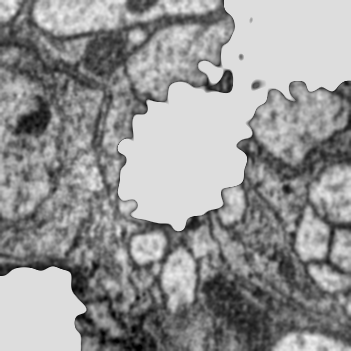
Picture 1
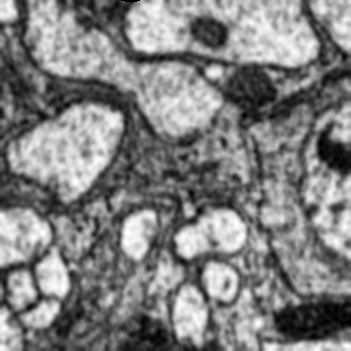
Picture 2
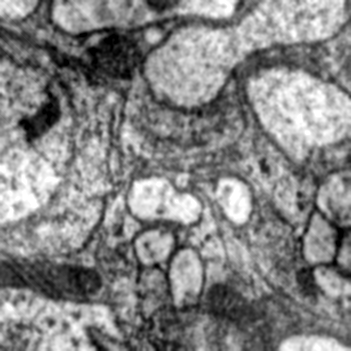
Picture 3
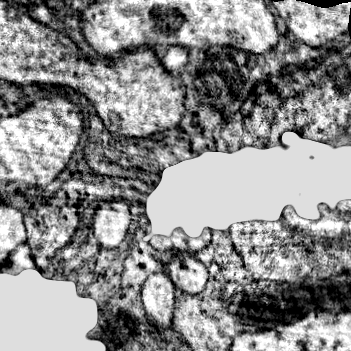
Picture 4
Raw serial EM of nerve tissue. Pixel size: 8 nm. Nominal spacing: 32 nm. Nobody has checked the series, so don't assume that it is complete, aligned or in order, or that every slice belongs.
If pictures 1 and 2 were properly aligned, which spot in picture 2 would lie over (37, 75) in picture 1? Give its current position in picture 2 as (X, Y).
(327, 106)

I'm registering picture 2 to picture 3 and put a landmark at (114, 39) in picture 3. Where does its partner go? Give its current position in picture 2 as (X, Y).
(253, 73)

